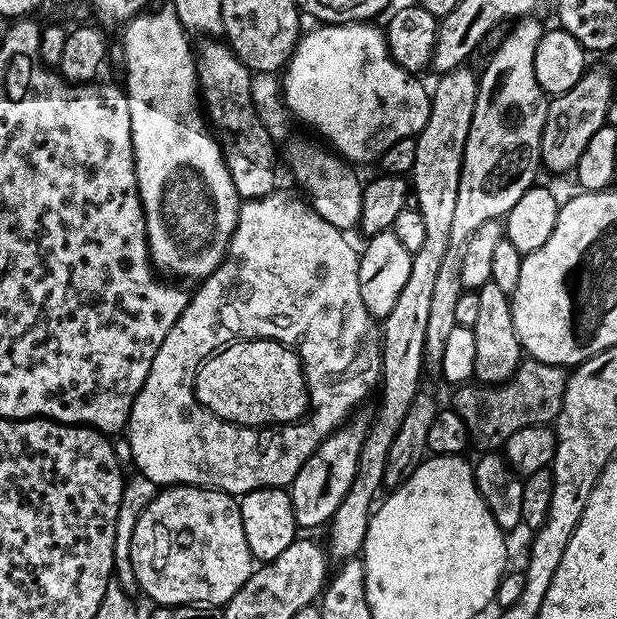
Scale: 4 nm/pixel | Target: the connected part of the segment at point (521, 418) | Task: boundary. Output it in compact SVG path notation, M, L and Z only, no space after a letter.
M524 359L517 367L516 374L501 385L461 384L453 392L457 393L453 395L450 407L455 413L462 415L469 442L473 446L477 445L477 450L500 451L503 450L506 439L514 435L514 431L555 422L566 395L568 374L569 370L565 366Z

